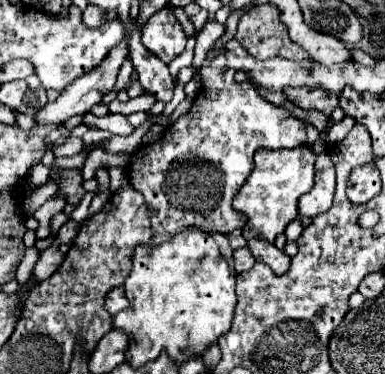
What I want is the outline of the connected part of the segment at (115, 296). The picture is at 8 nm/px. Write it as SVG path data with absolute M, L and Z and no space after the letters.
M119 285L119 287L115 287L115 289L109 293L109 297L105 299L105 309L107 309L111 315L115 315L115 313L123 311L125 307L129 307L129 299L125 297L123 285Z

